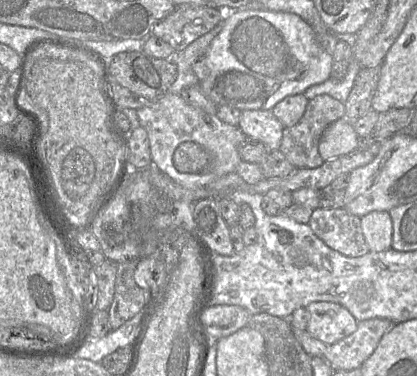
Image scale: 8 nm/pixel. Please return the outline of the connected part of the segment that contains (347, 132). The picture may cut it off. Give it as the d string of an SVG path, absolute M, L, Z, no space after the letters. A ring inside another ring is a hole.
M346 118L330 124L318 144L319 154L324 161L339 158L356 149L358 149L358 134Z

